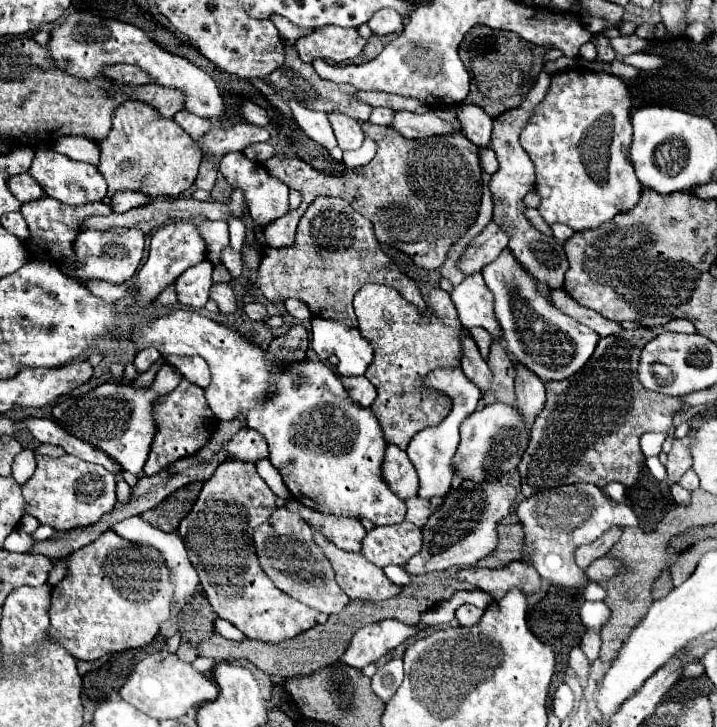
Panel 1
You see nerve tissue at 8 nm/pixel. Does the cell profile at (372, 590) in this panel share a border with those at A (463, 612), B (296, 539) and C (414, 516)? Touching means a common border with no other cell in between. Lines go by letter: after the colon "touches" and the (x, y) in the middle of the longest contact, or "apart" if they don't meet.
A: apart
B: touches (330, 565)
C: apart

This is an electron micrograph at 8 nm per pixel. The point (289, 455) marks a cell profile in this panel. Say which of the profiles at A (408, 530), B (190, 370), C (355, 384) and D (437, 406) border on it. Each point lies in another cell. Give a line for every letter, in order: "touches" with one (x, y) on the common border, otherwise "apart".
A: touches (389, 525)
B: touches (202, 359)
C: touches (351, 397)
D: touches (379, 424)

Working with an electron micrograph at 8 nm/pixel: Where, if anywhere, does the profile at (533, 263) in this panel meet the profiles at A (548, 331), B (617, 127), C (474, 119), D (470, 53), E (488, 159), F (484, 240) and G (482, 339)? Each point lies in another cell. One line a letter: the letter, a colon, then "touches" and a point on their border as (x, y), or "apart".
A: touches (520, 263)
B: touches (522, 130)
C: touches (491, 132)
D: touches (523, 99)
E: touches (496, 159)
F: touches (503, 229)
G: apart

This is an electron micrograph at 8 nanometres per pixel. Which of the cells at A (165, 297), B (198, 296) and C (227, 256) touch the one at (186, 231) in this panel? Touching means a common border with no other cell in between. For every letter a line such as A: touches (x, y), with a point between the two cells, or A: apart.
A: touches (162, 290)
B: touches (188, 268)
C: apart

